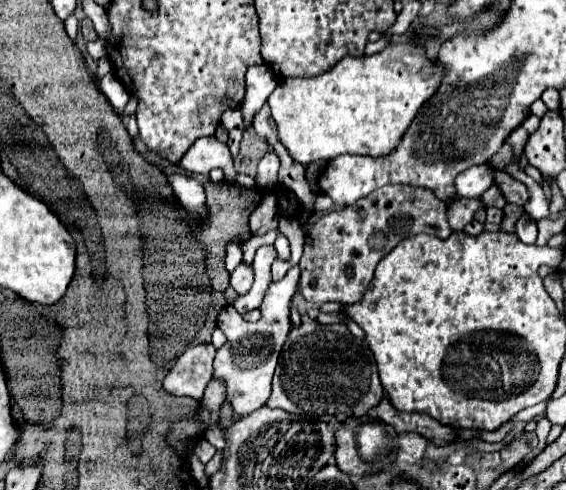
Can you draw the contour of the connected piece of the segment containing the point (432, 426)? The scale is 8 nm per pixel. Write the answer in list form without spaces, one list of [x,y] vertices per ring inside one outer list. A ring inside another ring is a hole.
[[[383,397],[375,409],[377,409],[379,419],[393,425],[397,433],[419,433],[419,435],[423,435],[427,439],[433,439],[439,445],[455,439],[455,431],[451,427],[441,425],[439,421],[435,421],[433,417],[429,417],[425,413],[395,411],[387,397]]]

